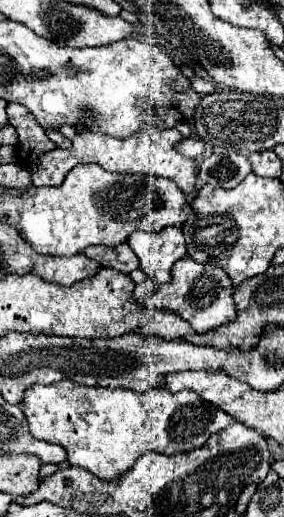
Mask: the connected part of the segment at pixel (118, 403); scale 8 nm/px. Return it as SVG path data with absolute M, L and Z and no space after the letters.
M69 380L31 386L25 392L21 410L37 440L63 446L71 466L87 468L101 480L117 480L117 476L127 472L141 454L151 450L177 454L201 448L211 434L233 424L229 414L203 402L199 396L191 394L191 390L171 394L165 388L153 388L137 394L121 388L77 386Z

